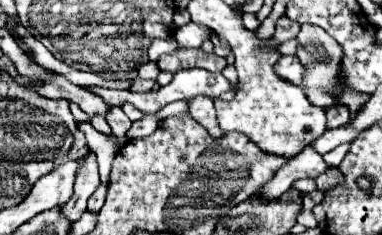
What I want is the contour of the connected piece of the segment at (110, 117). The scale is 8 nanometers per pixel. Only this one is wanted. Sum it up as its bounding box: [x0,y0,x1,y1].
[107,106,132,144]

